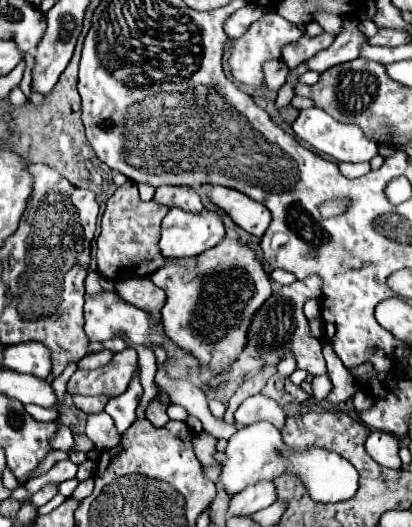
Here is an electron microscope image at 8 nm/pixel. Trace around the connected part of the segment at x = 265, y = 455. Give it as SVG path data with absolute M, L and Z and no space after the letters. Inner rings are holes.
M257 422L237 430L225 448L225 460L221 462L221 476L219 488L227 494L239 494L247 486L255 482L273 482L281 474L297 474L303 486L307 488L309 496L315 502L329 504L329 502L343 502L349 500L357 492L359 474L355 466L351 466L343 456L327 452L325 448L305 448L305 450L291 450L285 446L281 432L269 422Z

